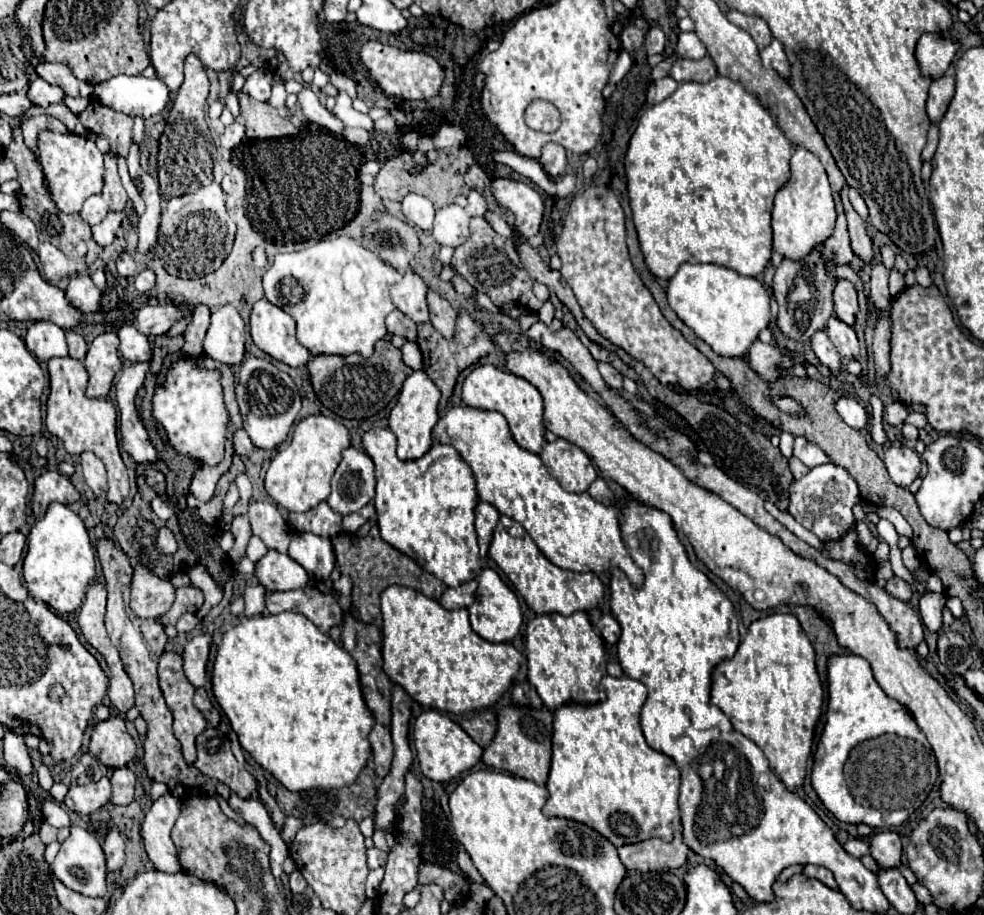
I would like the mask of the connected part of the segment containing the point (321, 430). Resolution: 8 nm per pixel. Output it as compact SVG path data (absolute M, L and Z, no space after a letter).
M326 415L304 417L292 433L292 441L278 447L266 473L268 495L288 511L308 511L330 495L330 479L342 461L342 451L350 447L348 429Z

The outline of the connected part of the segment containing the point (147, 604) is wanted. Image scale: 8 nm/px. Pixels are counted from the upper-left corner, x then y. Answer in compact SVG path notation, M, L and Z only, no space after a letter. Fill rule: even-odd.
M142 565L134 567L132 577L132 601L130 607L138 617L160 621L160 617L172 607L174 603L174 587L170 581L164 581Z

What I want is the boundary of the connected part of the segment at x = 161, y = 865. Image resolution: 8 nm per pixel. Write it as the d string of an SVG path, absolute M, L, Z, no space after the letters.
M170 793L162 795L142 821L142 839L146 845L146 853L154 867L162 873L178 873L180 863L176 855L176 847L170 839L170 831L174 821L180 815L180 801Z

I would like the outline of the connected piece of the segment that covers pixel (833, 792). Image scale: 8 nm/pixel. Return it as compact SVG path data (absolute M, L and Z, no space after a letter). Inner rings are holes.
M834 655L828 661L828 709L826 725L814 753L812 787L824 807L838 821L864 823L874 829L890 829L902 825L928 797L936 783L938 767L930 743L916 727L912 715L876 683L870 663L858 655Z

